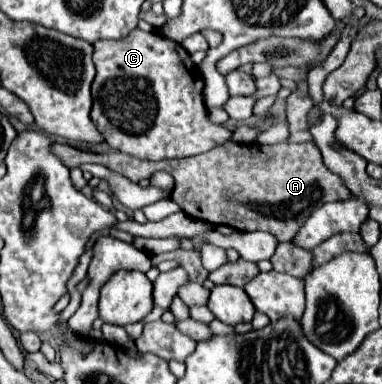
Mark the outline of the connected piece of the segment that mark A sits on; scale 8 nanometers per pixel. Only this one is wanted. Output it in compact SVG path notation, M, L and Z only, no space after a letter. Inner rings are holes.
M230 138L228 142L224 142L222 146L216 146L210 152L204 152L198 156L188 156L188 158L178 158L178 160L160 160L160 162L132 158L122 152L94 154L94 152L78 150L70 144L54 144L52 150L56 156L60 156L60 160L68 168L80 166L84 162L94 162L94 164L102 164L102 166L112 168L114 172L126 176L132 182L140 182L142 178L150 178L154 172L164 170L176 182L174 190L170 194L170 200L176 202L180 206L180 210L184 214L188 214L190 218L194 218L194 220L204 218L204 222L208 222L208 224L214 224L214 226L224 224L224 226L230 226L240 232L254 232L254 230L270 232L272 236L276 236L278 242L290 242L294 238L294 234L298 232L298 228L304 224L304 220L322 204L350 198L348 196L350 190L346 188L344 180L324 166L322 154L318 152L318 148L314 144L274 144L274 146L246 144L244 146L244 144L236 144Z

